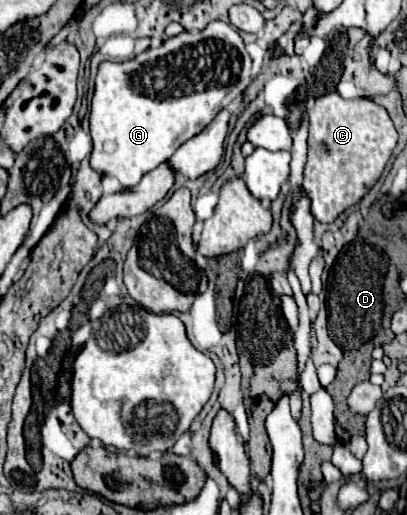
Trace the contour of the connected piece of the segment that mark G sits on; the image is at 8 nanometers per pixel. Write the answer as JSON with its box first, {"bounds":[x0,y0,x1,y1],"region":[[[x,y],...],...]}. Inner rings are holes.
{"bounds":[90,23,252,187],"region":[[[210,23],[198,33],[184,31],[170,37],[158,49],[146,49],[138,57],[124,63],[102,63],[96,75],[96,91],[90,103],[90,133],[94,139],[94,151],[90,165],[120,181],[122,187],[134,187],[140,179],[168,161],[174,151],[198,135],[226,105],[228,91],[240,79],[240,93],[252,81],[252,59],[244,49],[244,41],[238,31],[228,23]]]}

